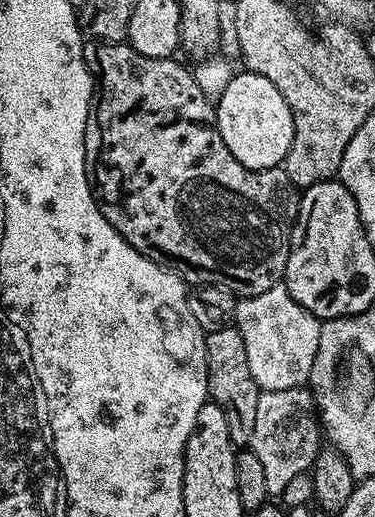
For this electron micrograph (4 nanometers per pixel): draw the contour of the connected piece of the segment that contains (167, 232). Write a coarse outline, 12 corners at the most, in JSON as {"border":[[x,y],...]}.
{"border":[[88,40],[99,209],[188,286],[261,295],[300,190],[190,68]]}

